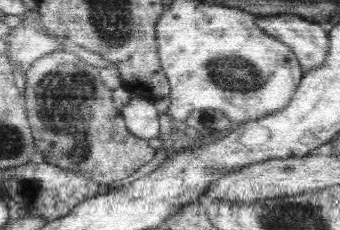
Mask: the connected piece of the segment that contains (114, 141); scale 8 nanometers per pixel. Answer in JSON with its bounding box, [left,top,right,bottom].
[22,49,157,187]

